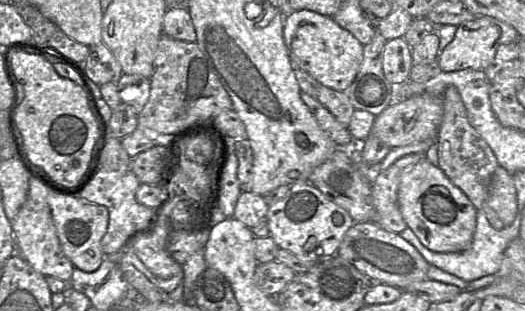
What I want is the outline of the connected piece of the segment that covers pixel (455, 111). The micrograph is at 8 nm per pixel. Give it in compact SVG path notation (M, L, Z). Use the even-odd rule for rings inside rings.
M454 86L447 87L443 93L443 119L435 143L438 147L438 167L465 193L477 210L482 210L486 214L493 228L503 229L505 226L502 220L487 204L492 175L499 166L497 158L470 124L461 96Z

